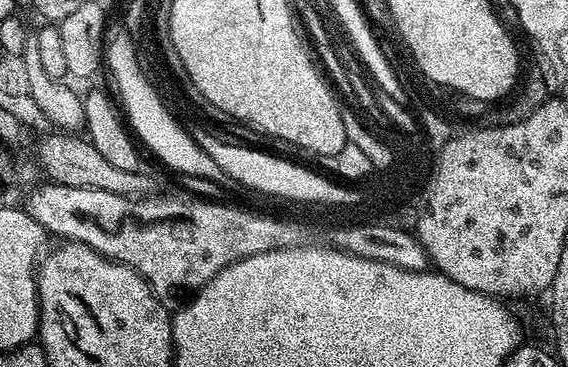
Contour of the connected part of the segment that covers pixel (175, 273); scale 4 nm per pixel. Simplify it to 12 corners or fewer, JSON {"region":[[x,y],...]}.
{"region":[[40,183],[51,236],[130,267],[165,303],[305,240],[215,200]]}

